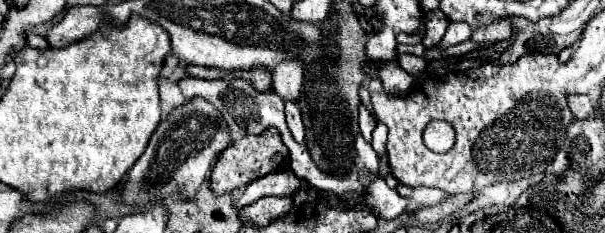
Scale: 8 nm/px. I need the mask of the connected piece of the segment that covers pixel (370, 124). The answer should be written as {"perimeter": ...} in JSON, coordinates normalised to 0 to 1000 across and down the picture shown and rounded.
{"perimeter":[[[593,446],[593,549],[597,549],[597,575],[603,584],[607,609],[613,609],[613,567],[620,541],[623,541],[620,498],[603,464],[603,446]]]}

